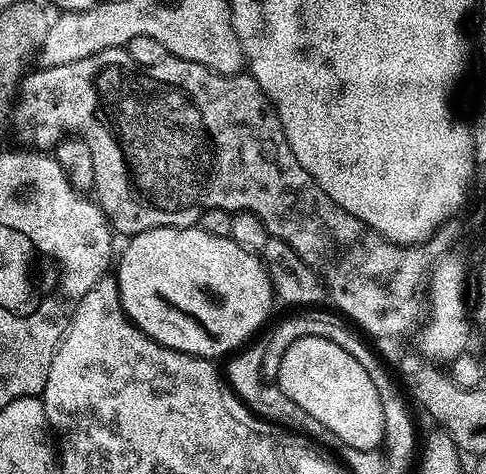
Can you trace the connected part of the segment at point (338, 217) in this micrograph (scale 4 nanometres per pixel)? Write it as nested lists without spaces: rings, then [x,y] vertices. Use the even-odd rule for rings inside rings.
[[[126,48],[97,51],[97,55],[89,55],[89,59],[77,59],[73,63],[64,65],[49,65],[40,70],[40,73],[33,71],[24,78],[21,90],[17,95],[17,121],[31,128],[31,137],[39,144],[36,145],[39,147],[47,147],[52,144],[51,125],[59,125],[62,121],[67,131],[82,137],[83,141],[89,143],[89,151],[93,151],[93,175],[95,176],[93,197],[102,207],[103,213],[111,222],[111,228],[116,234],[134,235],[161,227],[173,227],[174,229],[195,227],[198,226],[201,215],[207,209],[223,209],[232,215],[238,215],[239,212],[252,213],[257,220],[263,221],[264,227],[268,229],[266,232],[270,236],[284,241],[307,266],[319,274],[319,280],[323,283],[329,301],[331,297],[332,303],[348,317],[348,319],[346,318],[348,322],[356,321],[365,332],[372,333],[375,337],[399,337],[402,333],[409,332],[410,329],[417,328],[416,330],[418,330],[424,324],[425,306],[429,301],[429,282],[433,270],[440,264],[438,261],[459,241],[458,220],[452,219],[444,222],[439,226],[439,230],[421,245],[398,245],[387,241],[377,231],[370,229],[361,219],[349,215],[349,211],[345,211],[345,207],[333,203],[333,199],[329,199],[329,195],[325,195],[325,191],[321,191],[321,187],[315,182],[313,175],[309,175],[309,171],[305,171],[305,167],[301,167],[301,163],[297,163],[297,155],[293,155],[293,151],[289,147],[279,112],[275,110],[275,104],[267,98],[263,88],[256,83],[254,77],[250,75],[226,77],[220,73],[214,73],[212,69],[207,69],[201,63],[193,63],[170,55],[153,67],[140,69],[133,63]],[[51,89],[71,89],[71,101],[64,103],[63,117],[59,114],[58,107],[51,105]]]

